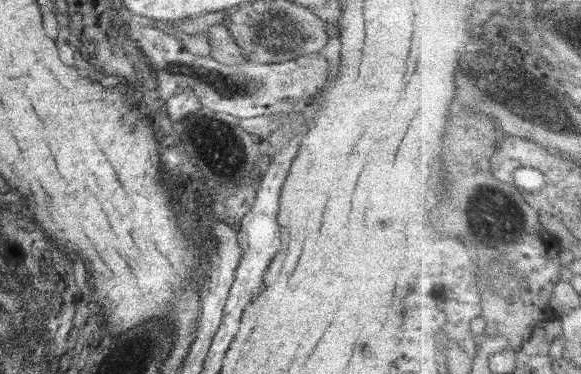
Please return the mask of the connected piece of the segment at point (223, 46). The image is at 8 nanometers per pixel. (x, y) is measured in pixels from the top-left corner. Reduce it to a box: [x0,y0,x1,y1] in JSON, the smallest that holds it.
[209,23,247,64]

